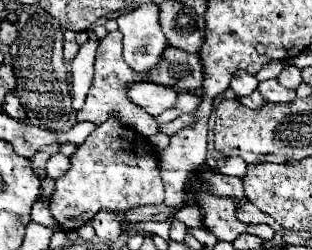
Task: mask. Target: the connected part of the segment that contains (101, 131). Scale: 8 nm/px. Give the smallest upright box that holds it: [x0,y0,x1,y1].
[49,117,161,230]

